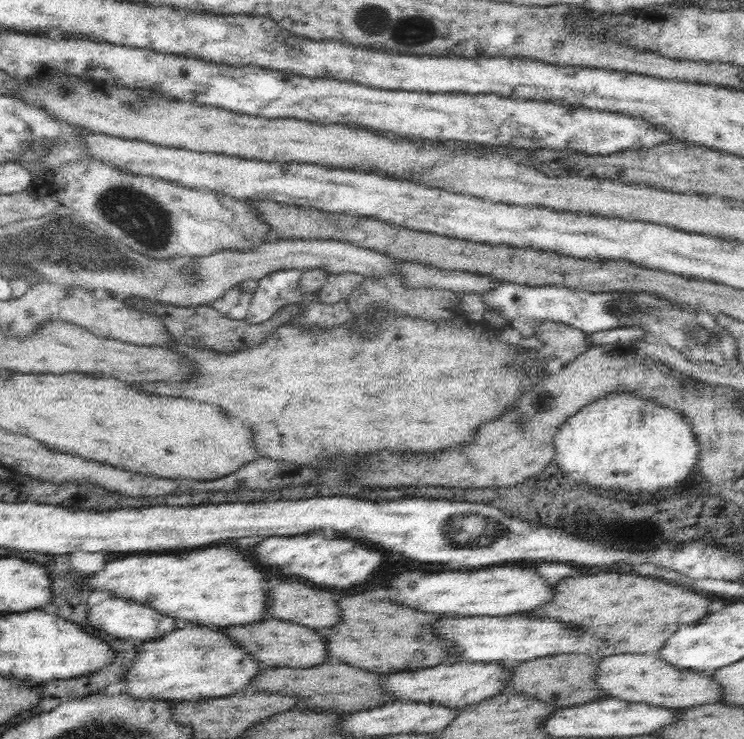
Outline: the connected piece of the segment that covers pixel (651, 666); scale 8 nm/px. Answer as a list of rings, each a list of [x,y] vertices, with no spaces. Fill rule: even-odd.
[[[614,654],[596,664],[593,677],[594,687],[607,698],[624,700],[632,704],[648,704],[658,708],[688,708],[696,704],[716,702],[718,692],[709,674],[678,669],[664,662],[656,654]]]

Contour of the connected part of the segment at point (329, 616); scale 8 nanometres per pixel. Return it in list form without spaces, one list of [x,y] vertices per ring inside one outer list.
[[[286,582],[270,588],[266,596],[266,614],[276,620],[302,624],[304,628],[330,628],[336,620],[340,620],[330,592],[324,590]]]

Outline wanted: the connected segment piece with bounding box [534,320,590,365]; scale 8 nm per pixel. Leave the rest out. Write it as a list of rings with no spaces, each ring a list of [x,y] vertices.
[[[544,320],[544,322],[540,322],[540,326],[534,334],[554,350],[554,358],[559,358],[564,365],[574,360],[575,356],[590,349],[590,346],[587,346],[588,334],[565,324]]]

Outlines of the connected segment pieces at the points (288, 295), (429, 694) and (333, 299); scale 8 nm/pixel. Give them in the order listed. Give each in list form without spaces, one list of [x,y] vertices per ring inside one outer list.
[[[288,269],[272,272],[257,281],[258,286],[253,292],[251,303],[245,319],[252,324],[260,324],[272,318],[279,309],[288,304],[306,304],[314,300],[309,293],[298,291],[298,280],[303,272],[298,269]]]
[[[441,662],[434,668],[390,674],[384,680],[380,680],[380,688],[384,688],[392,696],[392,700],[412,700],[416,703],[461,709],[495,697],[508,687],[509,672],[504,664],[507,665],[507,663]]]
[[[342,273],[329,275],[326,284],[316,292],[320,304],[338,304],[347,301],[366,278],[362,274]]]

